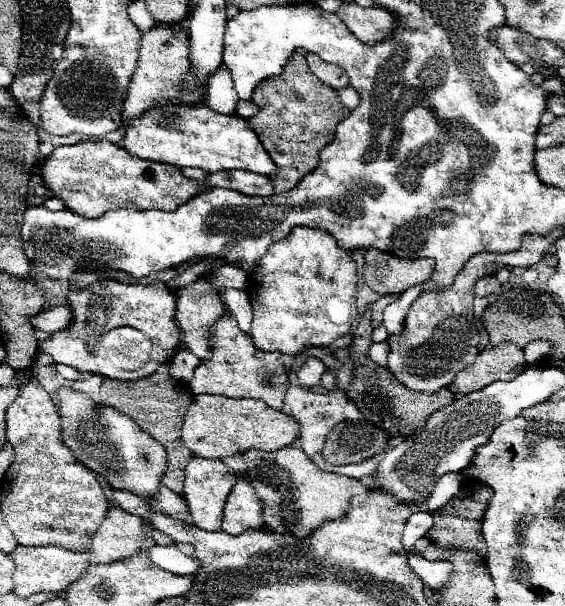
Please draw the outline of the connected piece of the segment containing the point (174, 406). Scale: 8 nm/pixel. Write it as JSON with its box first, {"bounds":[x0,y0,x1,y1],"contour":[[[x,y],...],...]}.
{"bounds":[99,361,193,493],"contour":[[[169,361],[163,363],[153,375],[137,379],[137,381],[119,381],[119,379],[105,377],[103,385],[101,385],[101,393],[99,393],[99,403],[115,407],[117,411],[135,419],[135,423],[143,431],[153,435],[153,439],[157,439],[167,449],[169,465],[167,465],[167,471],[165,471],[165,477],[161,483],[175,493],[183,493],[185,465],[193,457],[193,453],[185,447],[185,443],[181,439],[183,415],[191,401],[193,401],[193,393],[189,391],[189,387],[183,385],[181,381],[175,381],[169,375]]]}

